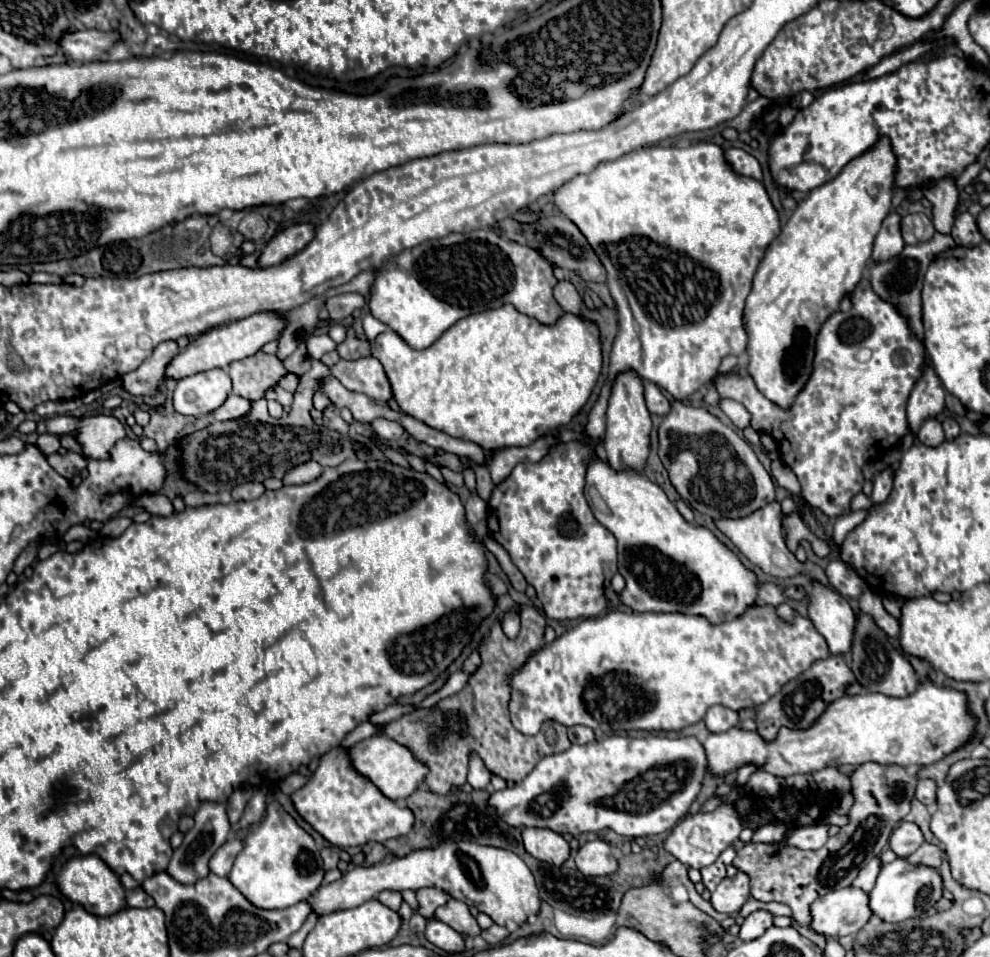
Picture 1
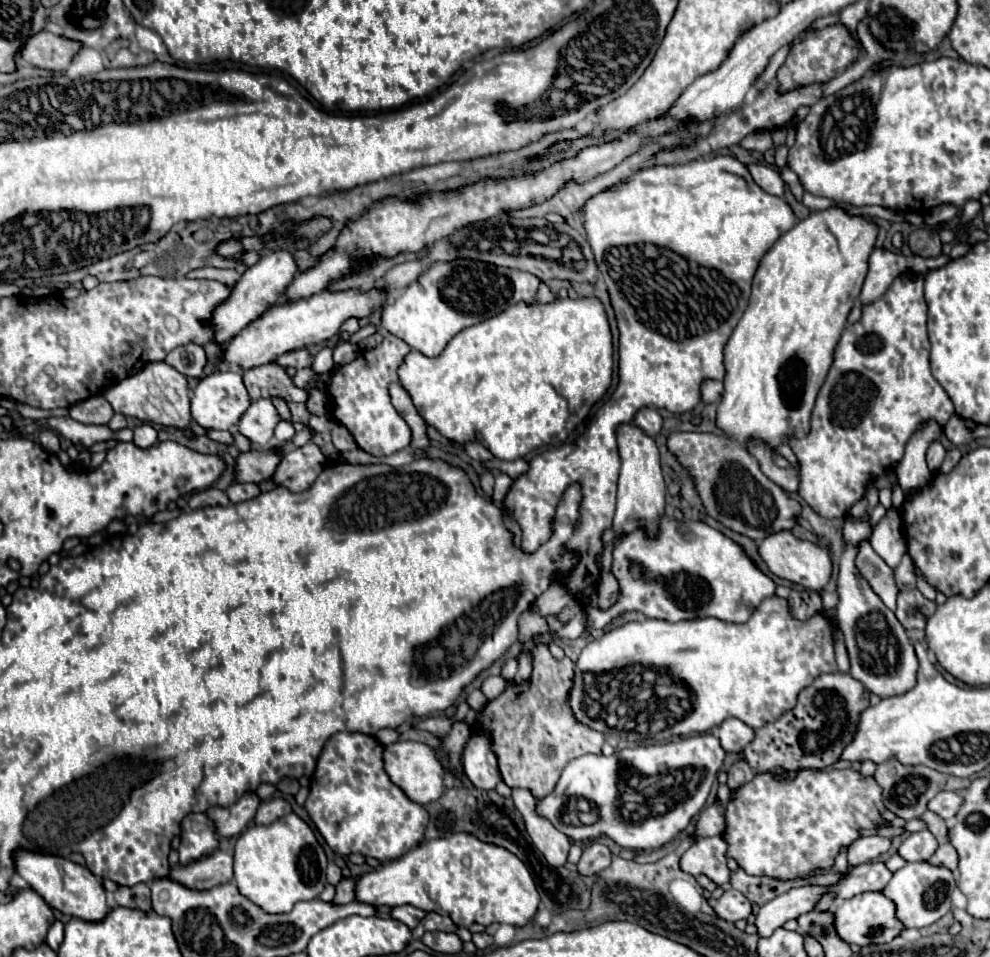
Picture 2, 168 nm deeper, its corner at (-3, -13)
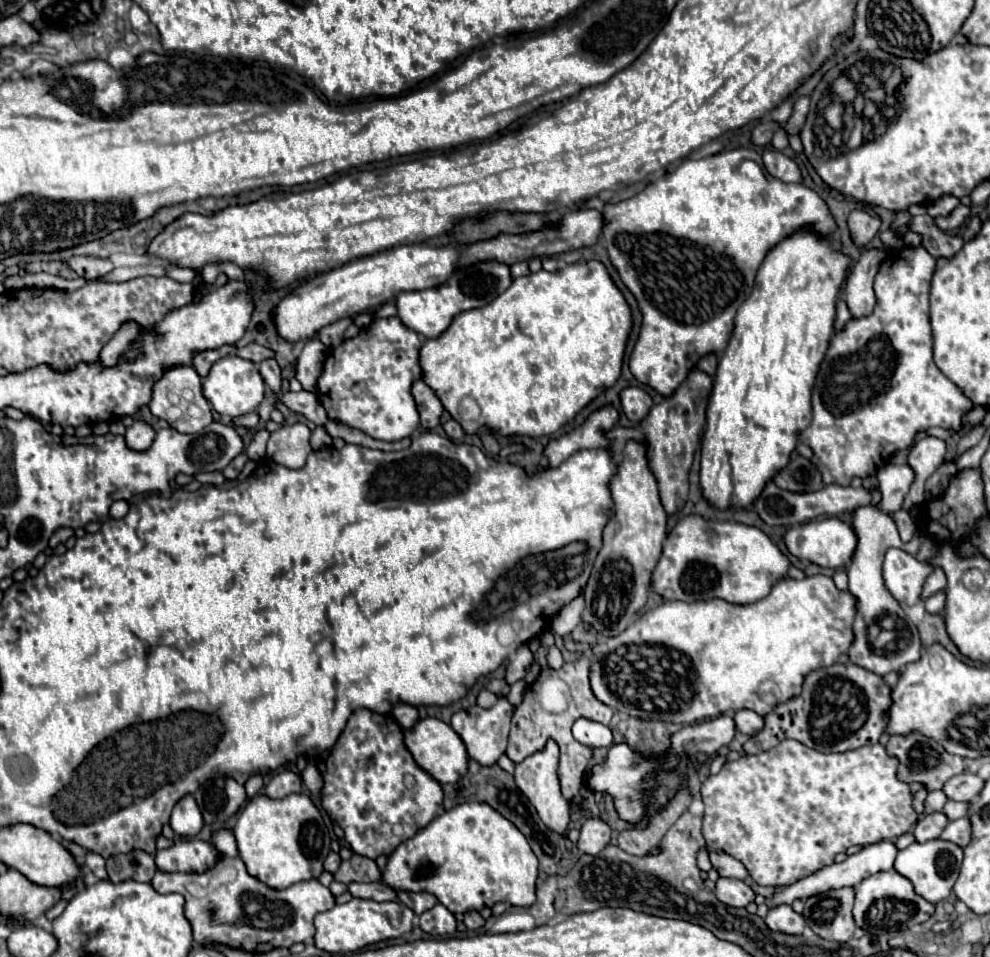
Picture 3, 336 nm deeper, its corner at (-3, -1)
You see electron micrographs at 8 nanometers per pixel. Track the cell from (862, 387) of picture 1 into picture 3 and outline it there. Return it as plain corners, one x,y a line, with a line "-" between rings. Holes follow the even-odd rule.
924,246
896,248
882,262
876,280
876,306
868,318
852,318
848,326
834,334
830,348
820,364
816,384
812,390
812,424
800,434
800,440
814,452
812,462
820,466
820,474
826,484
846,486
854,476
864,478
876,472
890,456
912,444
914,436
930,426
960,432
964,428
962,418
974,408
974,402
948,380
932,360
932,328
928,312
930,280
936,270
936,260

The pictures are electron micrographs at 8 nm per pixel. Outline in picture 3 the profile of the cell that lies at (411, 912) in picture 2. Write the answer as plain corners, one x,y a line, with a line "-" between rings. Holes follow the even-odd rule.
352,882
352,884
348,884
348,892
352,894
352,898
362,898
362,900
376,900
376,902
398,900
394,890
390,886
386,886
384,882
370,882
370,884

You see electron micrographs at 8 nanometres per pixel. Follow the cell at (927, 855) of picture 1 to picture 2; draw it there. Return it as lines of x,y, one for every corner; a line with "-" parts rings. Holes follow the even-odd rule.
944,844
944,846
940,846
940,848
932,854
932,858
930,858
928,862
934,864
934,866
944,866
944,868
956,872
958,854
956,854
956,850
954,850
950,844

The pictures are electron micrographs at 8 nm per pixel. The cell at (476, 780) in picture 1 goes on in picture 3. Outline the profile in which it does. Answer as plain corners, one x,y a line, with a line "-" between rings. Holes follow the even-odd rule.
498,698
498,702
492,708
478,708
478,706
470,706
466,710
460,710
456,714
452,714
450,726
460,734
460,738
464,740
470,758
478,760
482,766
490,766
492,762
496,762
504,750
506,750
506,738
510,732
510,720
514,714
514,706
506,700
506,698

